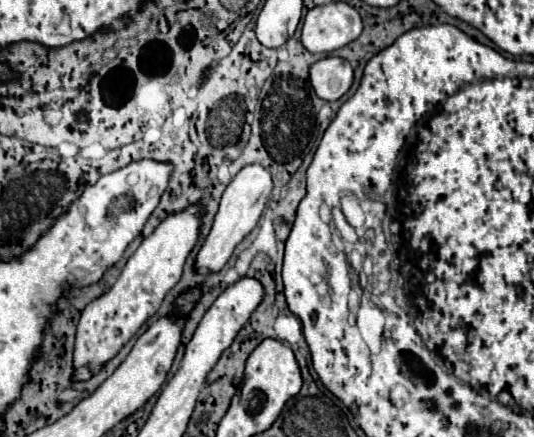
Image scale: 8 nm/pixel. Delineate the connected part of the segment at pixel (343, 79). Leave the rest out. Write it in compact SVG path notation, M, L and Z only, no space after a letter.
M327 56L317 60L309 68L309 80L315 94L327 102L339 100L353 84L351 64L337 56Z

